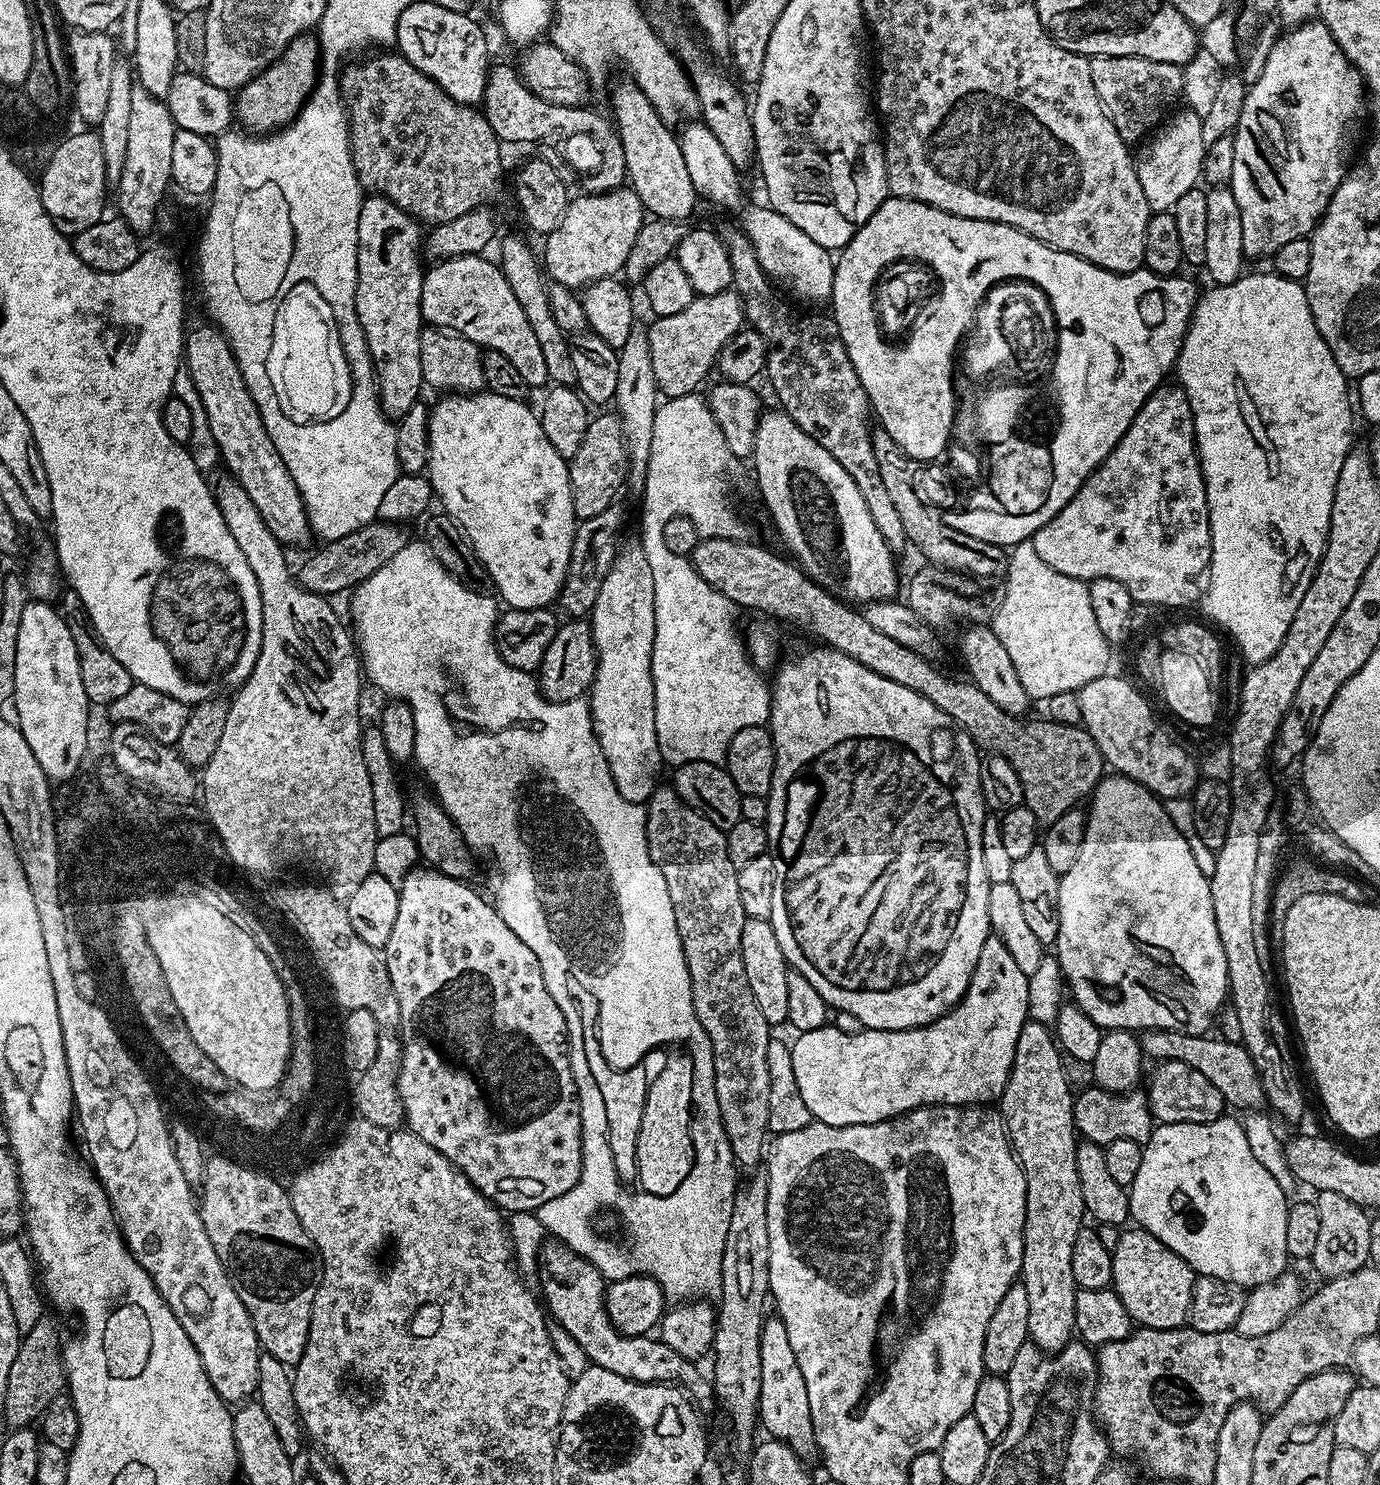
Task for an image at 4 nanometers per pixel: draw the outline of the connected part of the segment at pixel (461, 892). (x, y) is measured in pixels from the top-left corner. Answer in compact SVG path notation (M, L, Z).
M416 866L411 872L406 874L404 880L398 885L400 889L398 919L394 922L394 930L390 933L390 938L382 950L382 955L386 962L386 970L390 974L392 993L398 998L398 1010L400 1011L400 1069L396 1075L396 1089L404 1107L407 1131L413 1132L418 1138L422 1138L422 1142L426 1142L426 1146L434 1146L434 1150L438 1150L438 1154L442 1154L447 1158L497 1208L508 1214L515 1214L517 1212L535 1213L537 1211L536 1208L542 1207L543 1204L545 1207L551 1205L552 1201L563 1198L578 1182L580 1171L582 1170L582 1138L580 1137L582 1134L582 1118L580 1117L580 1099L576 1093L576 1083L574 1082L574 1074L572 1073L572 1054L568 1046L566 1018L562 1014L562 1010L558 1010L558 1002L554 1002L550 990L546 990L546 982L542 978L542 966L538 962L538 954L534 954L534 950L530 950L530 946L526 946L526 942L522 942L522 938L518 938L518 934L514 934L514 930L510 930L510 926L506 926L506 922L502 922L498 910L491 902L485 899L483 895L480 897L470 885L459 884L460 882L457 877L448 876L446 873L440 871L439 868Z

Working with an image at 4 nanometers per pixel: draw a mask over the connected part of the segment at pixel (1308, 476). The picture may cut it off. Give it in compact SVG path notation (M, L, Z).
M1272 270L1267 271L1249 271L1229 284L1209 287L1209 292L1197 299L1174 369L1175 379L1190 402L1196 431L1196 452L1200 456L1200 469L1204 475L1208 499L1212 549L1206 573L1206 587L1202 592L1202 605L1204 604L1205 614L1213 620L1211 623L1221 624L1232 635L1233 642L1240 647L1240 652L1248 659L1249 665L1261 664L1269 656L1273 656L1278 646L1282 646L1290 622L1294 622L1294 614L1302 603L1302 594L1306 594L1312 577L1316 575L1324 547L1328 544L1328 527L1334 506L1334 486L1338 486L1338 470L1342 470L1342 462L1353 447L1354 404L1350 399L1349 377L1342 374L1338 362L1334 362L1334 354L1330 354L1330 346L1326 346L1322 334L1318 334L1318 326L1314 326L1314 314L1310 314L1303 283L1278 276Z

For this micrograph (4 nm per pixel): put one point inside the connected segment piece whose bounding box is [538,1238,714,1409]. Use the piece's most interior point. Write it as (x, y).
(575, 1290)

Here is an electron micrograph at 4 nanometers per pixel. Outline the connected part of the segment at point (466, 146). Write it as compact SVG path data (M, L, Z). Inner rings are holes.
M388 50L385 56L372 56L361 64L352 64L339 73L340 94L344 97L344 106L348 109L348 133L352 139L352 161L354 170L360 179L361 189L365 193L385 196L390 202L394 202L402 210L406 210L417 220L428 226L445 224L470 210L479 208L489 203L488 199L500 188L500 175L504 172L504 164L500 161L500 148L502 141L496 137L490 122L485 118L483 111L477 110L469 104L459 104L438 86L438 82L431 80L422 70L418 70L406 57Z

